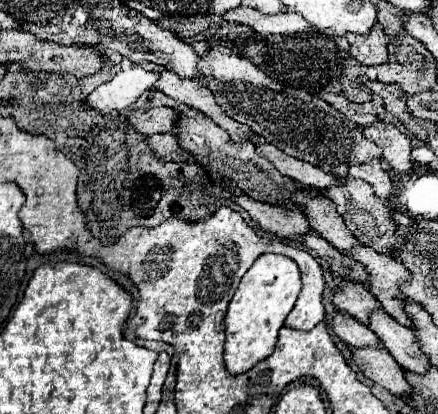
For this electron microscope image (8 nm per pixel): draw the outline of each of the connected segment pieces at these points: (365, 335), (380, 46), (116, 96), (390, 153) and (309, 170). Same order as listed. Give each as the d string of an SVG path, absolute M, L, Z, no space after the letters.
M335 312L333 316L333 332L351 348L359 348L359 346L375 346L375 348L383 348L377 342L377 336L359 320L355 320L353 316L345 314L345 312Z
M375 24L369 36L357 36L357 40L349 46L349 54L363 66L377 66L387 60L387 36Z
M137 64L119 70L109 82L101 84L97 90L93 90L83 108L87 110L97 110L101 114L111 114L115 110L125 110L129 108L143 90L149 90L151 84L155 82L157 72L145 70Z
M377 120L363 126L361 132L367 140L375 142L383 150L383 160L387 160L393 170L401 174L411 170L411 144L401 130L397 130L393 124Z
M257 144L255 146L257 152L267 158L283 176L303 184L303 186L311 186L311 188L319 188L325 190L331 184L339 184L339 178L333 174L327 174L315 166L311 166L309 162L303 162L299 158L287 156L285 152L281 152L279 148L271 146L271 144Z

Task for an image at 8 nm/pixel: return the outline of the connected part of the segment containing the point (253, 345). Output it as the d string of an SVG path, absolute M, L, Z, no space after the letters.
M263 254L241 278L241 284L229 302L225 314L225 368L231 376L251 370L261 360L269 358L277 344L277 334L291 312L301 290L301 274L297 264L279 254Z

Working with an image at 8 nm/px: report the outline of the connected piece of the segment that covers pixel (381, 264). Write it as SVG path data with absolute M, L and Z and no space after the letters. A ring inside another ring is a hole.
M361 242L357 246L353 246L351 250L345 250L343 254L351 256L353 260L357 260L365 266L365 270L369 272L367 290L377 298L381 308L389 316L393 316L399 324L411 326L411 320L407 320L407 316L403 312L403 296L399 292L399 282L411 278L407 268L403 268L403 264L399 264L389 254L375 252L373 248L369 248Z

